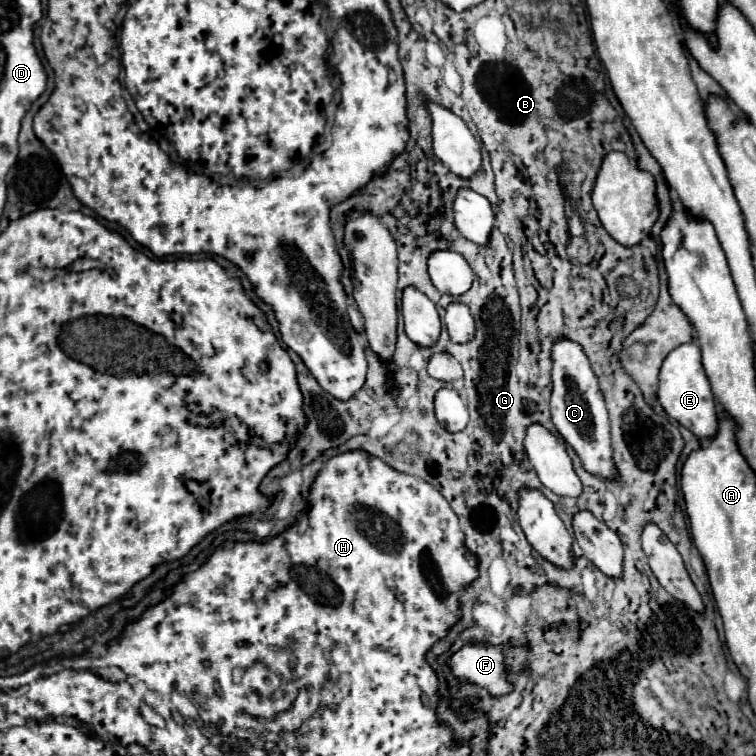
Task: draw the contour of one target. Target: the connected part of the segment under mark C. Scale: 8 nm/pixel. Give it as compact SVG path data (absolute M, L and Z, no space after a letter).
M556 338L552 344L552 422L564 440L576 450L582 460L584 470L600 476L614 478L612 446L610 446L610 424L604 394L598 386L598 378L590 366L588 356L584 354L578 342L568 338Z

